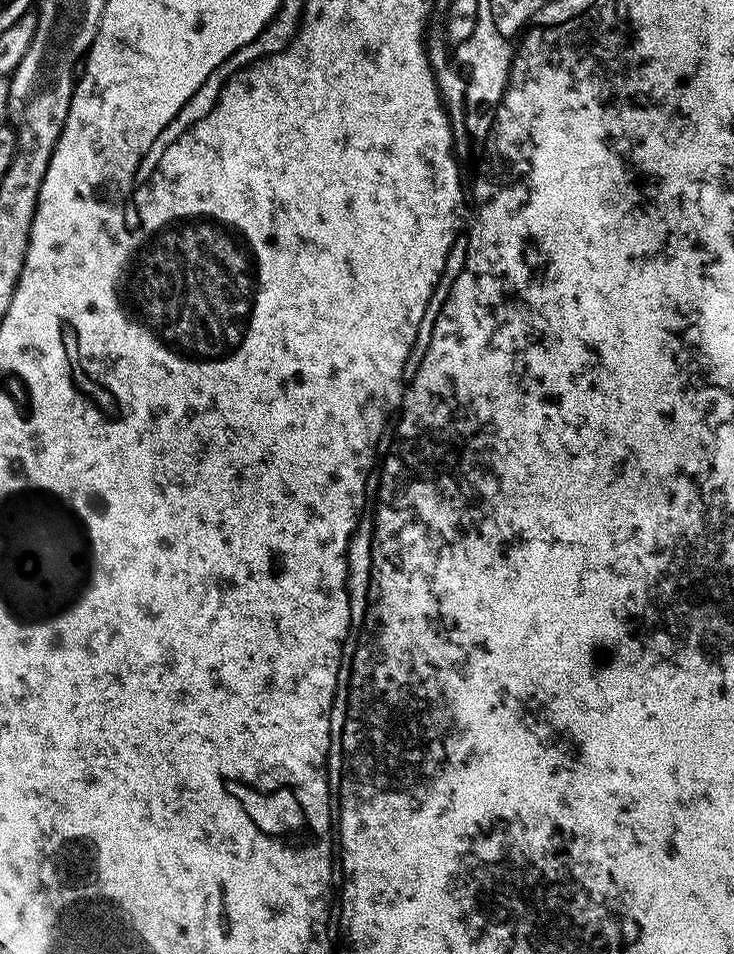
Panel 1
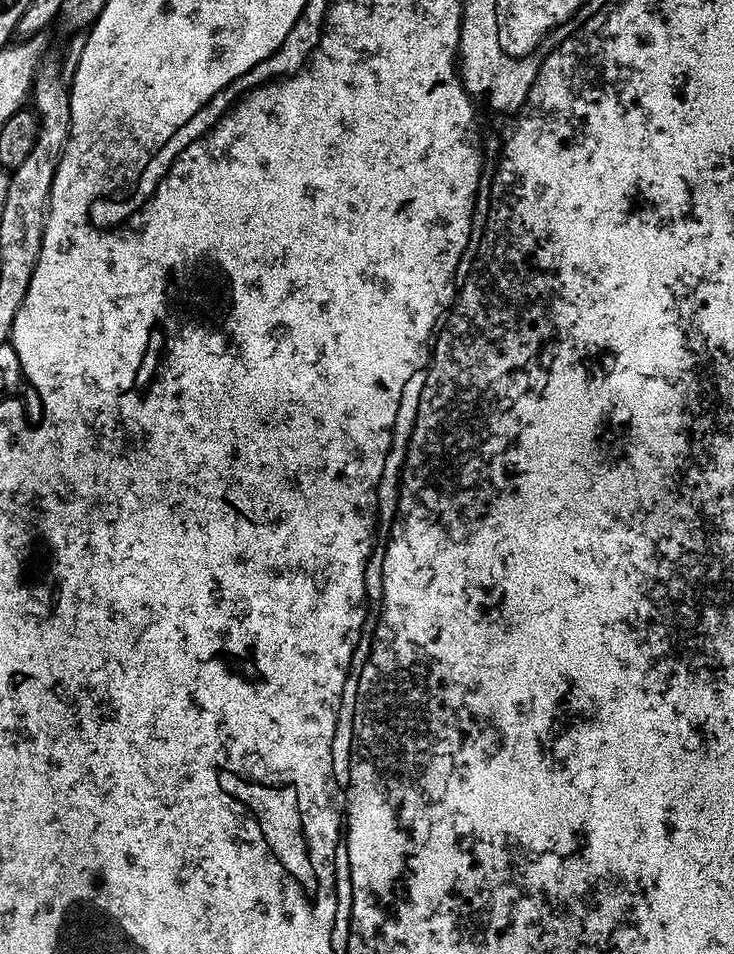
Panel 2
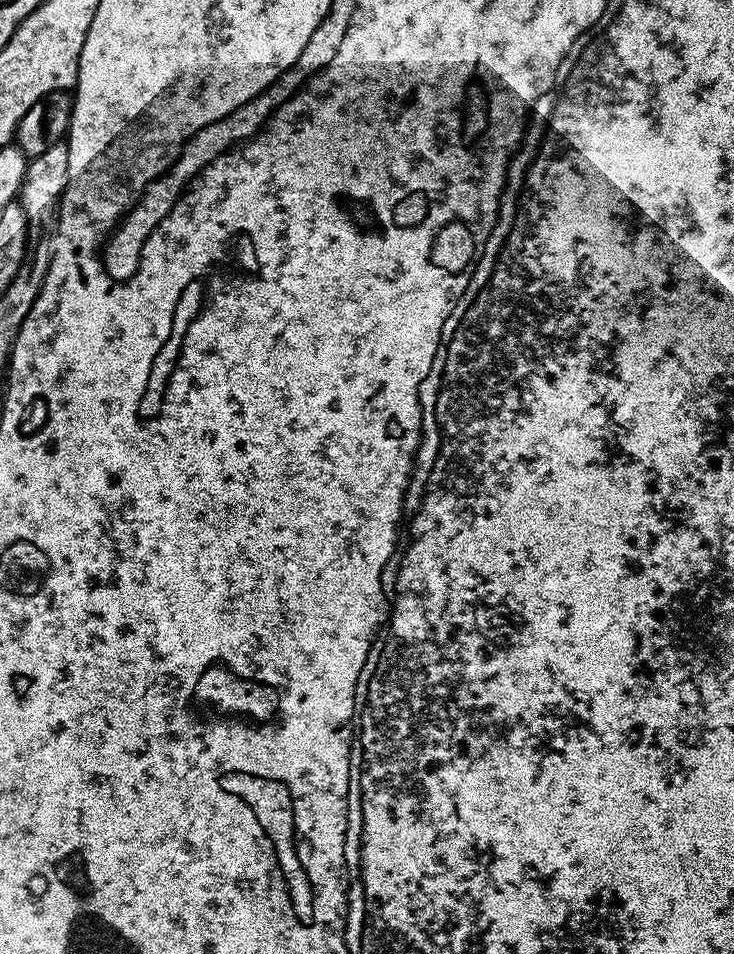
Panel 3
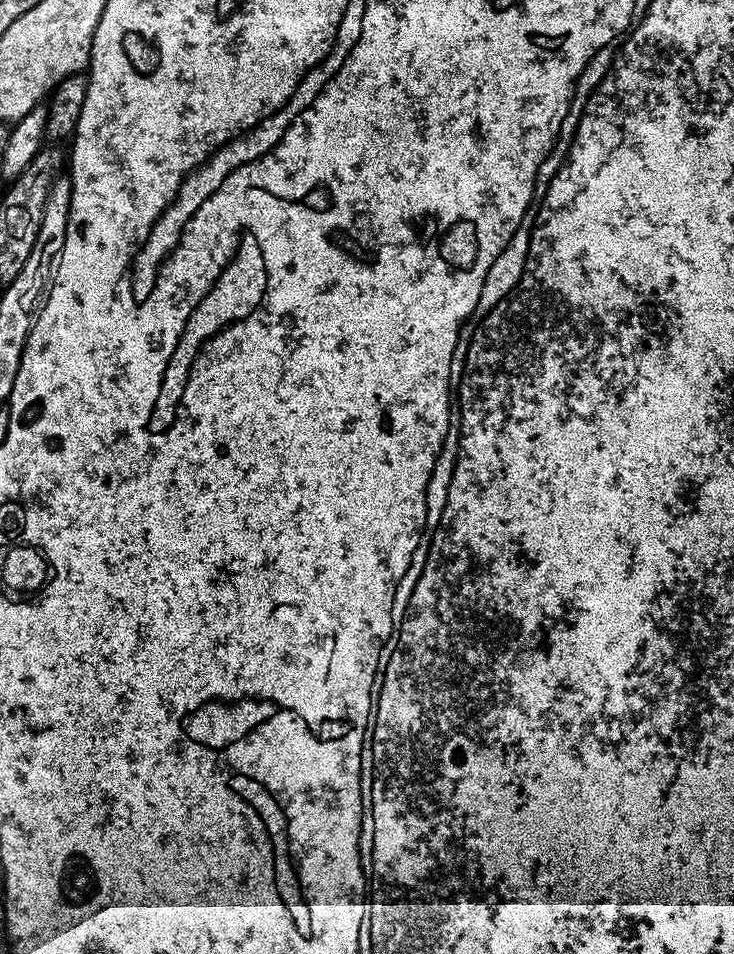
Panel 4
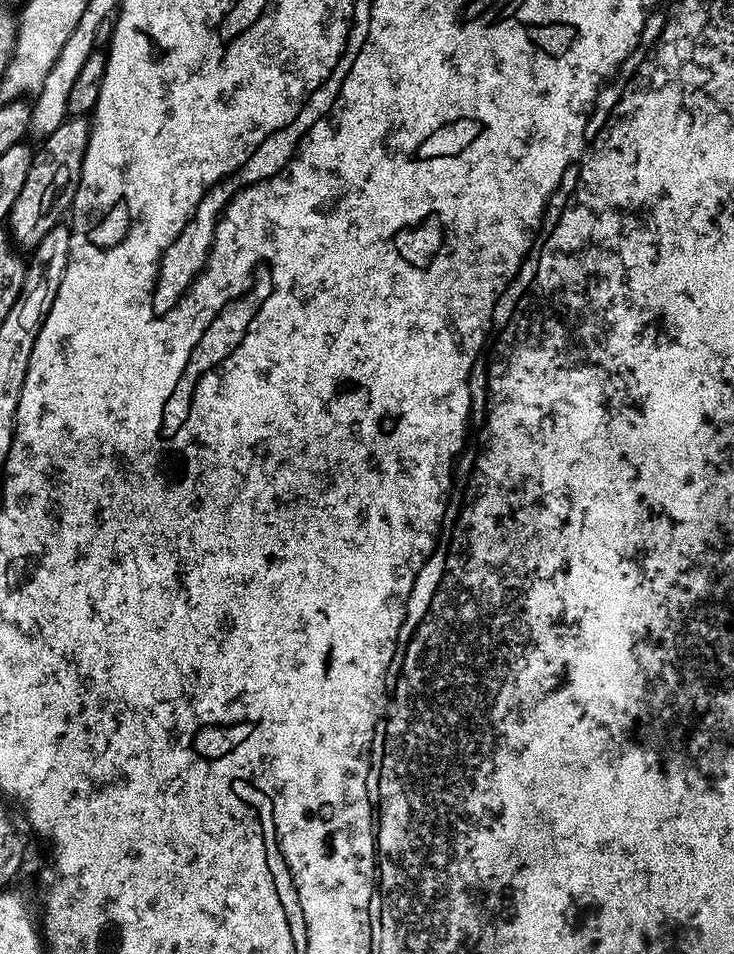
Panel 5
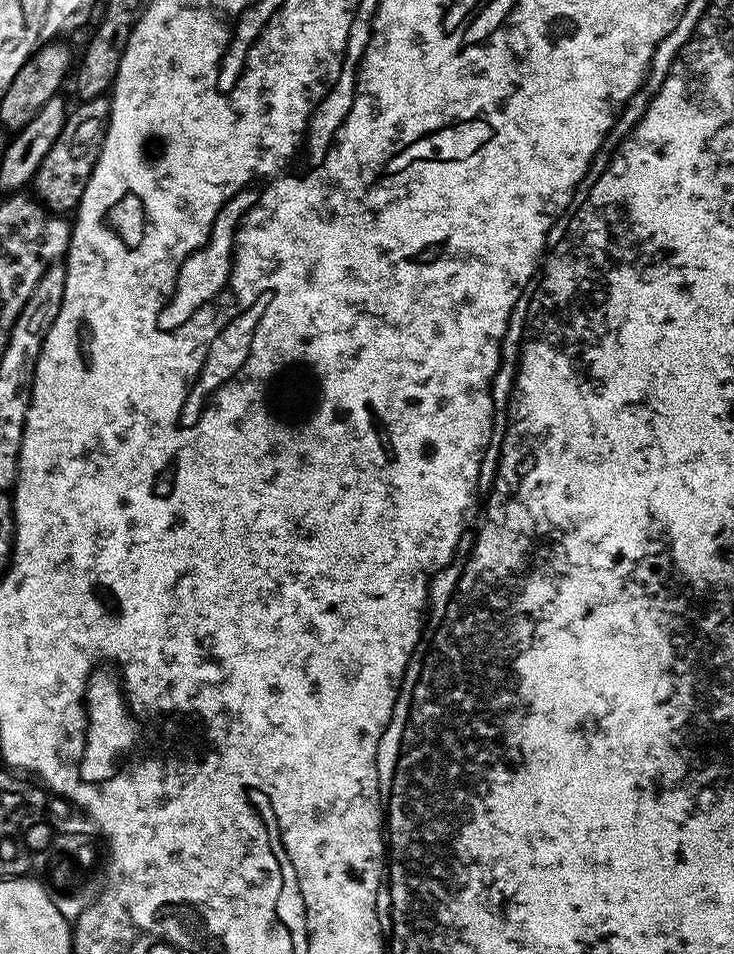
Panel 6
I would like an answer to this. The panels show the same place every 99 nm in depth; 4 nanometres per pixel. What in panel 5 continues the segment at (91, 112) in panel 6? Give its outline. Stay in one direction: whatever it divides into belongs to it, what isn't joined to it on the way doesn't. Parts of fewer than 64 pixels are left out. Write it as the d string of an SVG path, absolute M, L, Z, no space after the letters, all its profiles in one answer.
M69 115L62 126L54 130L54 134L39 141L40 149L35 149L30 174L26 174L26 183L18 193L6 221L6 231L17 249L36 248L38 242L42 242L42 238L46 238L46 234L61 223L63 216L60 215L71 209L72 199L78 190L82 162L86 158L89 131L90 124L85 117Z

